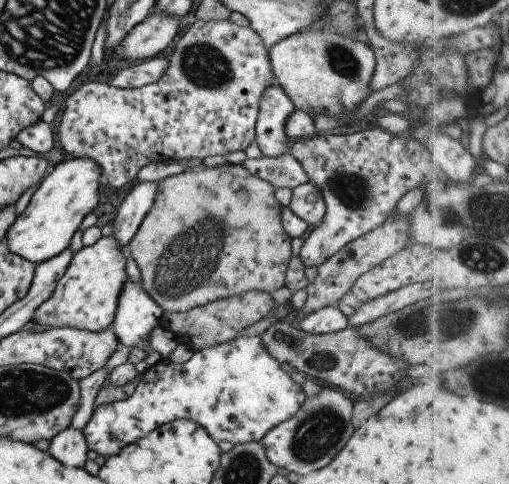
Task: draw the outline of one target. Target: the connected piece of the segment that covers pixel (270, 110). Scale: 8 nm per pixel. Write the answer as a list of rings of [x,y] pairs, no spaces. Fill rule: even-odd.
[[[274,81],[266,93],[262,93],[256,123],[258,147],[265,157],[280,157],[288,149],[286,121],[295,111],[294,103],[288,99],[282,87]]]

